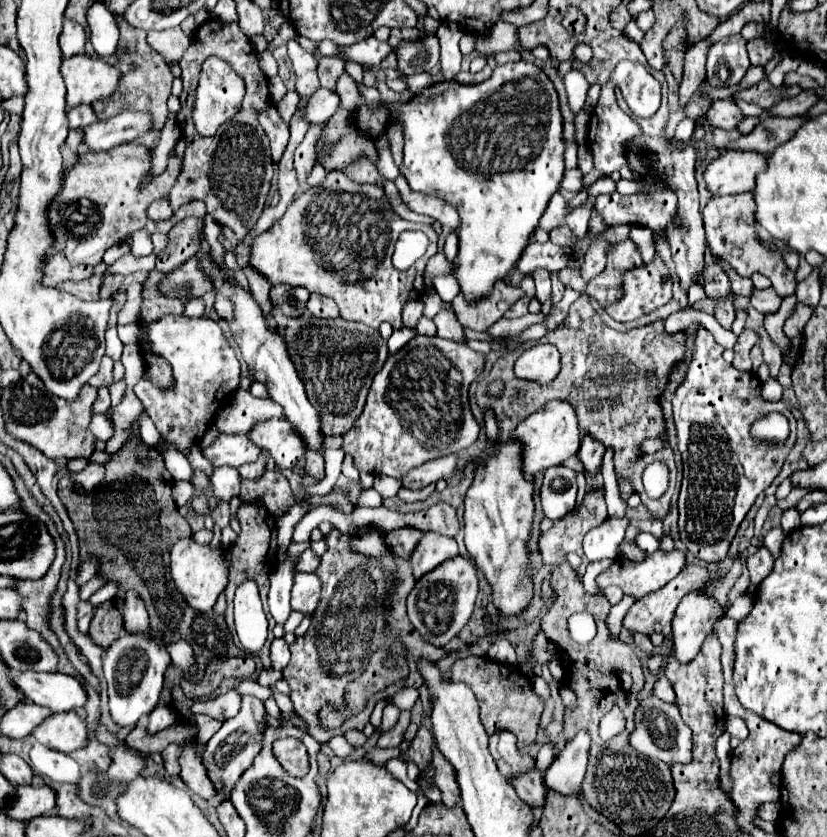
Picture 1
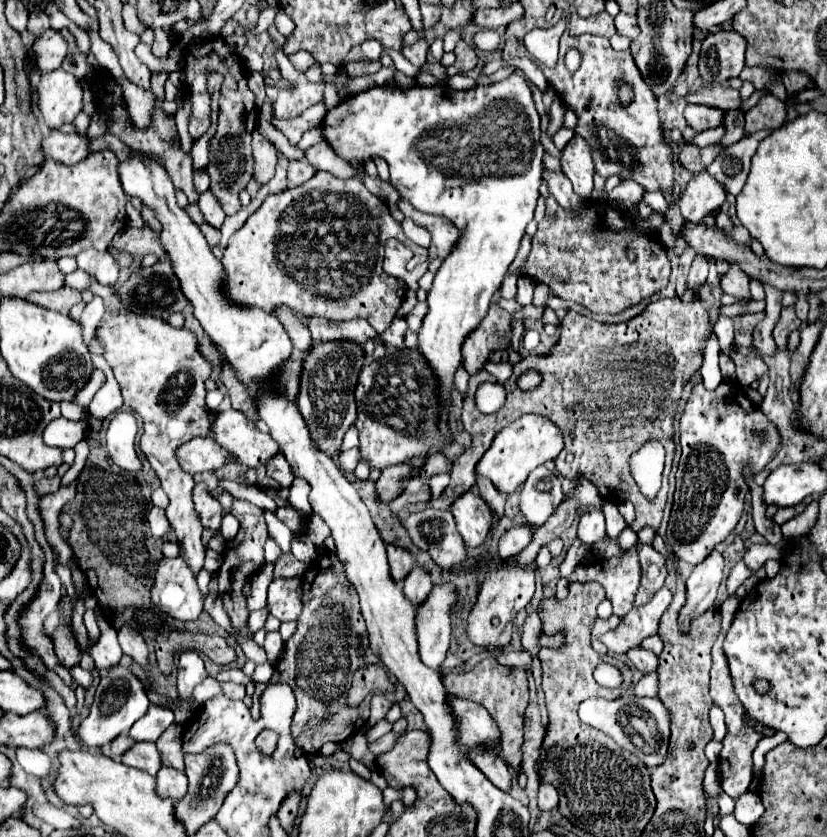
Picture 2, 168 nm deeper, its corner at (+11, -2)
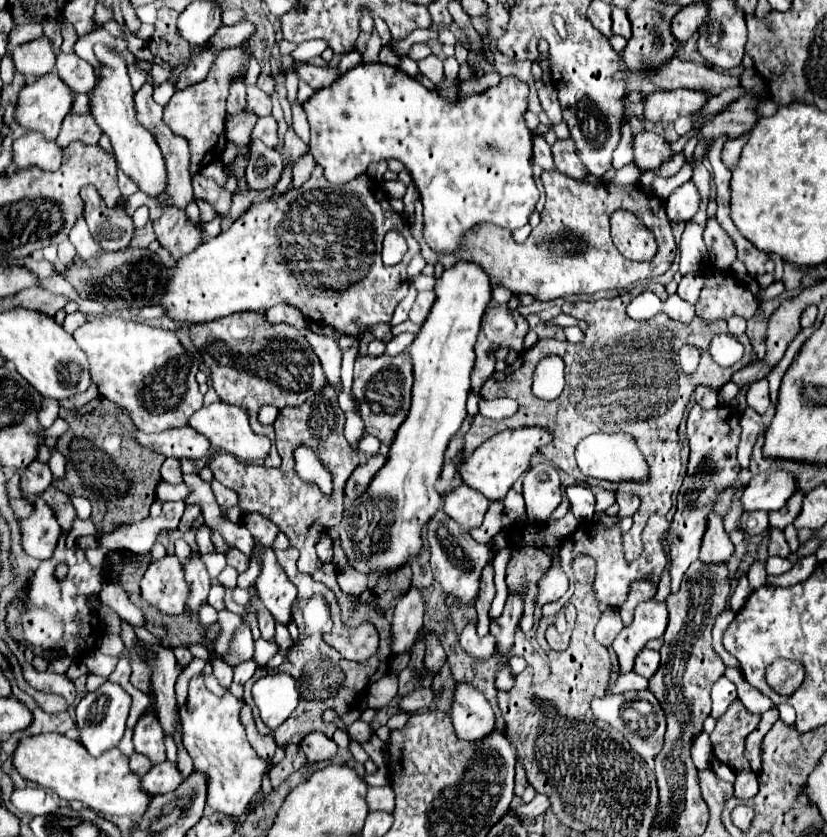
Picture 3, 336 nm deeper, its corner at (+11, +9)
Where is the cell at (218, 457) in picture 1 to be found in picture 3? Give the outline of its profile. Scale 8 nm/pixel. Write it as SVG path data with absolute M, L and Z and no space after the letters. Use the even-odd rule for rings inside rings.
M183 427L183 429L167 429L163 433L155 433L155 435L145 435L135 431L133 433L135 439L153 449L155 453L161 453L165 457L175 457L175 459L201 459L209 453L211 443L205 435L197 433L191 427Z

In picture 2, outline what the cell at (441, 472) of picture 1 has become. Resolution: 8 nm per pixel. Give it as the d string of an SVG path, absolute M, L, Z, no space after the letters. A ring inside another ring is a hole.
M395 464L391 468L383 468L379 480L375 482L375 500L381 504L395 500L403 490L403 482L409 480L409 472L409 464Z

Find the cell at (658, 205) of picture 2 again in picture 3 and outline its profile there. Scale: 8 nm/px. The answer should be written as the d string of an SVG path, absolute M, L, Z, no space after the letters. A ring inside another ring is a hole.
M681 151L677 153L671 161L667 161L665 165L661 165L661 167L659 167L659 171L657 171L657 175L659 175L659 177L673 177L673 175L681 169L681 165L684 163L684 152Z

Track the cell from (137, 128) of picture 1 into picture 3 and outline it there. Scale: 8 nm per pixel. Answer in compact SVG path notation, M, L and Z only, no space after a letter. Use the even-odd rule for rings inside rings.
M35 131L25 133L13 145L13 161L19 169L35 165L47 171L55 171L59 169L61 159L63 159L63 147L59 147L55 141L49 141Z

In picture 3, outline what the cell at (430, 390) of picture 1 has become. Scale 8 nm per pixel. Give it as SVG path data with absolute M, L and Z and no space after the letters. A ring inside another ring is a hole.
M403 351L395 357L391 355L367 355L357 357L355 361L355 381L353 395L359 403L359 415L365 423L365 431L375 435L383 445L391 445L399 425L403 425L407 411L411 407L411 387L413 387L413 369L411 369L409 353Z

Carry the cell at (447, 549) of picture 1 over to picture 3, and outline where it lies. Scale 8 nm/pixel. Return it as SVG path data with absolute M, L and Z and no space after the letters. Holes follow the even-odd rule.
M411 585L411 589L397 601L391 621L391 649L395 655L405 653L413 647L419 631L423 629L423 611L425 601L419 587Z

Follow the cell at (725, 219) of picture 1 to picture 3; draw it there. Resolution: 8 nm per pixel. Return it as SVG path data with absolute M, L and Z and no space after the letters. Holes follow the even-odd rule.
M685 273L683 279L679 281L677 287L677 295L689 303L695 305L695 301L699 299L699 291L705 285L703 273Z

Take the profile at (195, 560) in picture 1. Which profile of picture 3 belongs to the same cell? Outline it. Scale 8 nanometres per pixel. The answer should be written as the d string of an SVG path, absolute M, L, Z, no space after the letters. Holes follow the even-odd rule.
M175 553L165 555L149 565L141 581L141 593L147 603L167 615L179 615L185 611L191 589L185 581L183 565Z

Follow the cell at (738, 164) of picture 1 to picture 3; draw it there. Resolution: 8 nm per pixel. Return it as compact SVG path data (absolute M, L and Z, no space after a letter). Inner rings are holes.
M693 181L683 183L665 201L669 221L689 221L699 211L699 201L701 201L701 195L699 195L695 183Z

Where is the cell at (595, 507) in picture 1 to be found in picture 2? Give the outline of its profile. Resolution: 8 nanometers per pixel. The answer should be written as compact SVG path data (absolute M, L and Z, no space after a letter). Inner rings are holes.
M499 566L495 572L491 572L485 578L485 584L481 588L481 594L467 618L467 636L469 640L479 646L479 648L505 648L511 642L511 634L513 634L513 620L517 618L517 612L523 610L535 592L535 572L529 566L527 570L523 568L515 568L515 566ZM499 616L499 626L493 628L491 626L491 618Z

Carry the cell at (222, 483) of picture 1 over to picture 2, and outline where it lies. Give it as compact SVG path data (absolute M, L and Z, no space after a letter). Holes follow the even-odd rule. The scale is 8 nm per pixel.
M199 482L195 486L193 500L195 500L195 512L199 512L199 520L203 528L211 528L217 532L221 526L223 510L221 510L221 504L205 490L205 482Z

